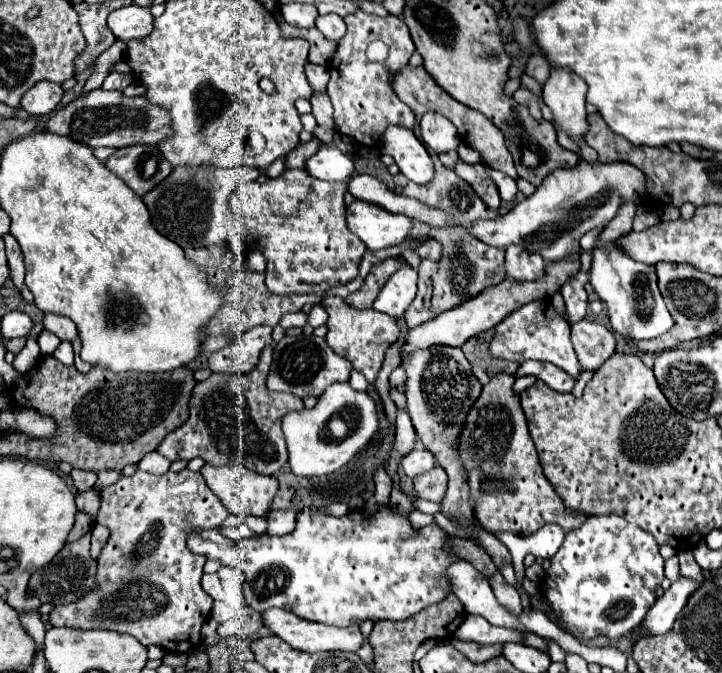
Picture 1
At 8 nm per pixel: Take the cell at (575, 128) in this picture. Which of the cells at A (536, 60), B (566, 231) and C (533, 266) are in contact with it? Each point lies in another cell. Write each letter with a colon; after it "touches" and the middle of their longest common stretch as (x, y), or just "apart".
A: touches (548, 77)
B: touches (590, 163)
C: apart

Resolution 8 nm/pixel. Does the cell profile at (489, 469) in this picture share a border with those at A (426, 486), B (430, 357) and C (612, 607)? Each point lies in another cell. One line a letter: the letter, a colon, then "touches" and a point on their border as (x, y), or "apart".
A: apart
B: touches (459, 454)
C: touches (577, 527)

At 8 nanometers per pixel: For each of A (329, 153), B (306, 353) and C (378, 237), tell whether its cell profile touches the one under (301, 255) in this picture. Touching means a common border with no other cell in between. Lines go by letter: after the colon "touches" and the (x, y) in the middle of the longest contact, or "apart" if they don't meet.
A: touches (322, 179)
B: apart
C: touches (351, 230)

